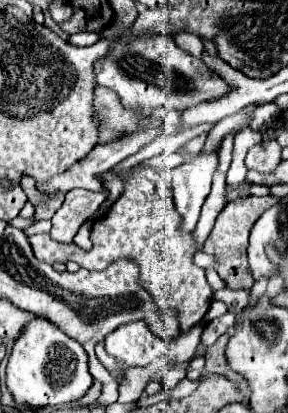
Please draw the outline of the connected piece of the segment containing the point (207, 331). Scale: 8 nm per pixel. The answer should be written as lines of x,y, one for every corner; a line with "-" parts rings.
225,313
223,317
209,321
209,323
205,325
205,329
203,329
201,343
203,343
205,347
213,345
213,343
219,339
219,335
227,333
227,331
229,331
233,325
235,325
235,315
233,315
233,313

